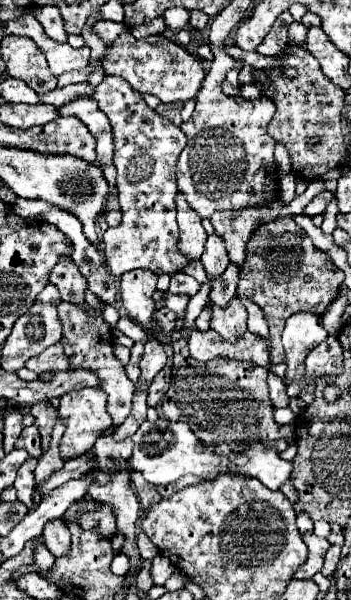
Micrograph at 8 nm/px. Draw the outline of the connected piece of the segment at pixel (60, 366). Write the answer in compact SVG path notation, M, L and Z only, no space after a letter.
M55 343L53 347L47 347L41 355L29 359L29 363L25 365L27 369L35 371L37 375L41 373L57 373L57 371L65 371L69 369L69 359L63 355L61 343Z

